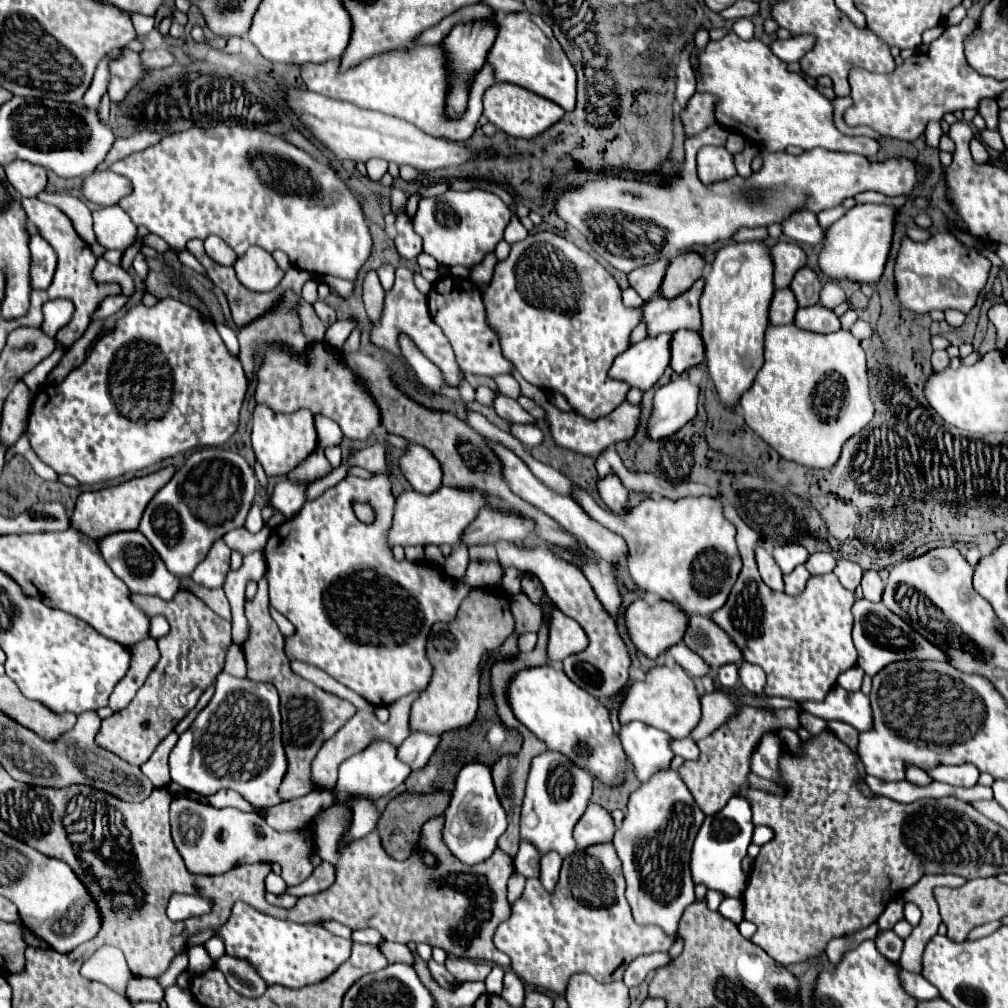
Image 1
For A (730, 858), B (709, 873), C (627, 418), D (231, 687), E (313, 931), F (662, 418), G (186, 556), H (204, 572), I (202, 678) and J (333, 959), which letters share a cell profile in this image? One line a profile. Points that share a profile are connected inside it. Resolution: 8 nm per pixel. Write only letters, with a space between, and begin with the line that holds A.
A B
C
D
E J
F
G
H
I

